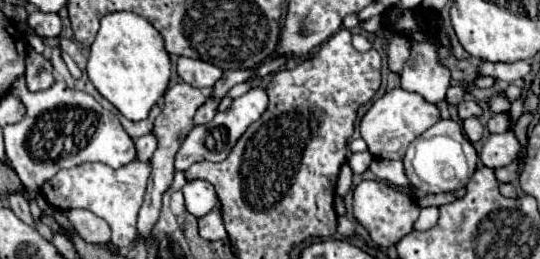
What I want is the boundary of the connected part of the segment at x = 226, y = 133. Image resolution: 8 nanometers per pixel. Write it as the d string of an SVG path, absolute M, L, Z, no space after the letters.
M254 85L248 93L234 99L232 105L226 111L216 113L210 123L206 123L202 127L194 127L188 133L188 137L184 139L184 143L180 145L180 149L176 153L174 169L176 171L186 171L192 163L198 163L198 161L224 161L228 157L228 153L232 151L232 147L236 145L236 141L240 139L240 135L248 129L248 125L252 125L254 121L260 119L260 115L266 111L266 107L268 107L266 89Z

